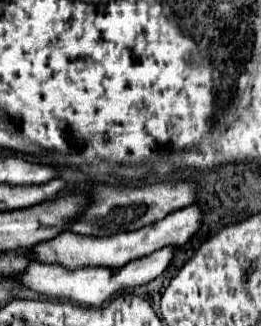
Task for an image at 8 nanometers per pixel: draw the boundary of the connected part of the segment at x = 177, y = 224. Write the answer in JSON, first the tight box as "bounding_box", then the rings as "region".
{"bounding_box":[32,204,202,268],"region":[[[192,204],[186,208],[180,208],[176,212],[170,212],[166,218],[148,224],[140,230],[122,232],[106,238],[90,238],[80,236],[74,232],[62,232],[58,238],[36,244],[32,250],[40,262],[54,262],[64,264],[66,268],[78,268],[78,266],[108,266],[108,268],[120,268],[130,260],[148,256],[164,246],[184,246],[192,240],[192,236],[202,228],[202,208],[200,204]]]}

